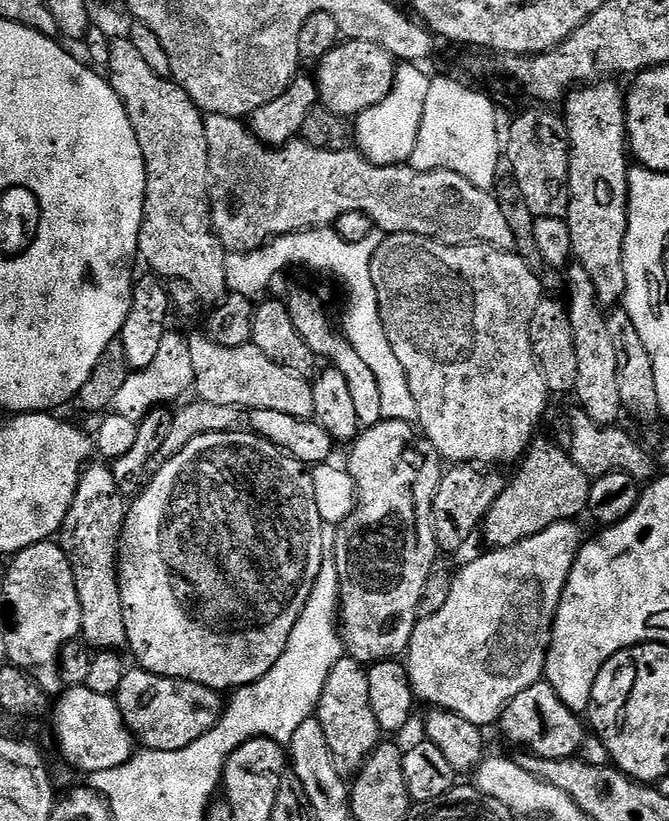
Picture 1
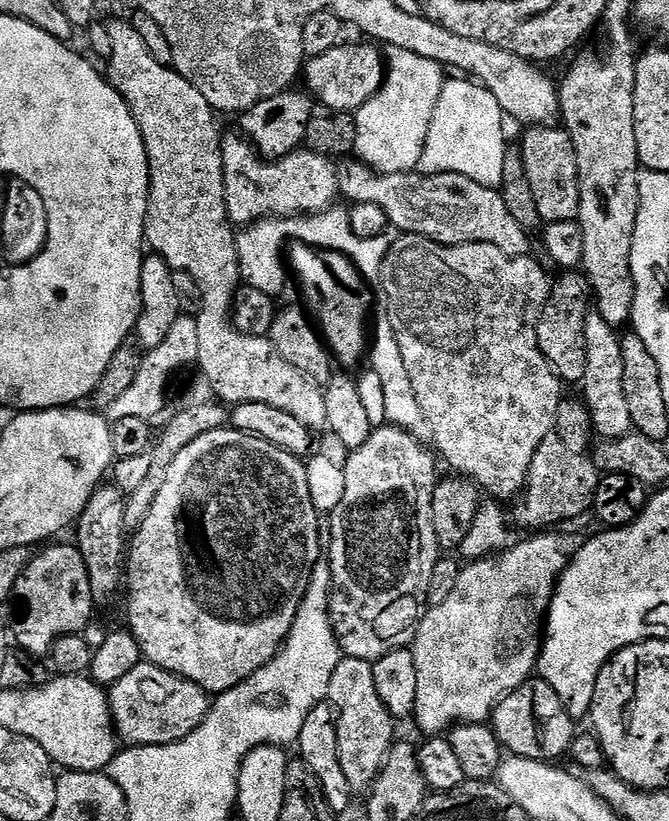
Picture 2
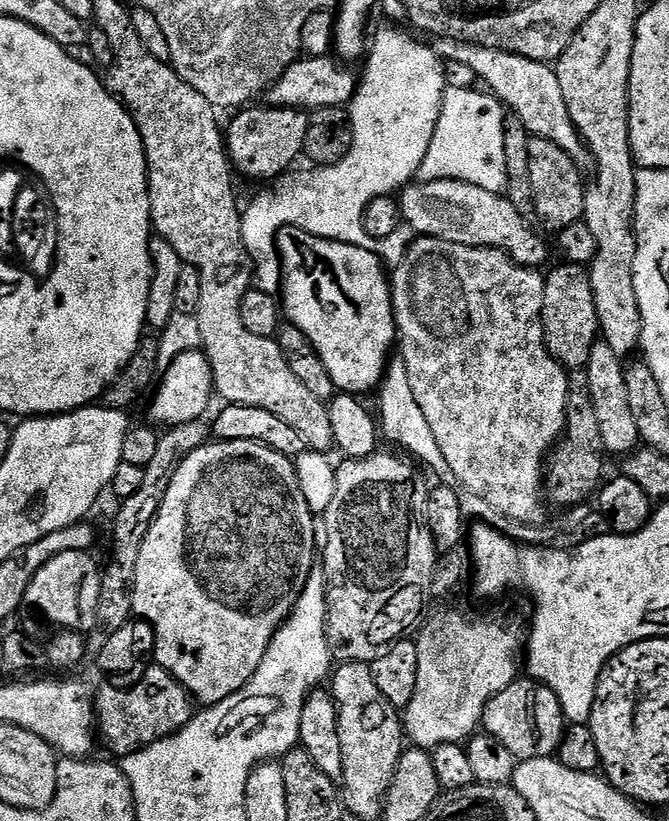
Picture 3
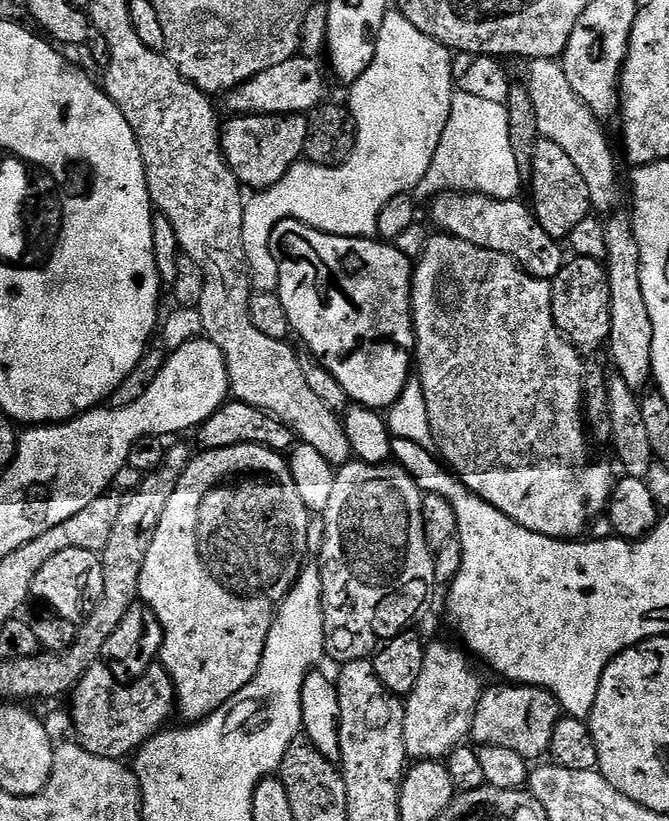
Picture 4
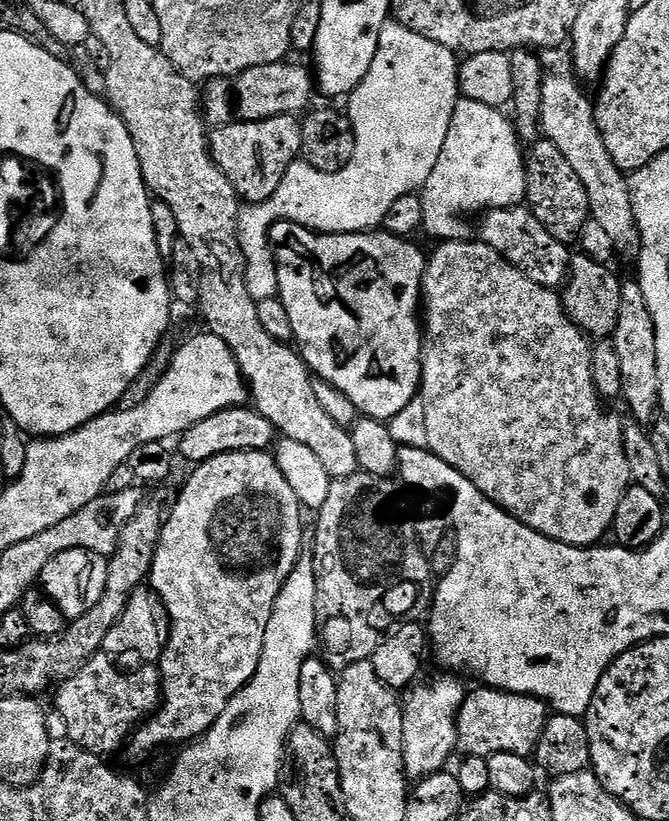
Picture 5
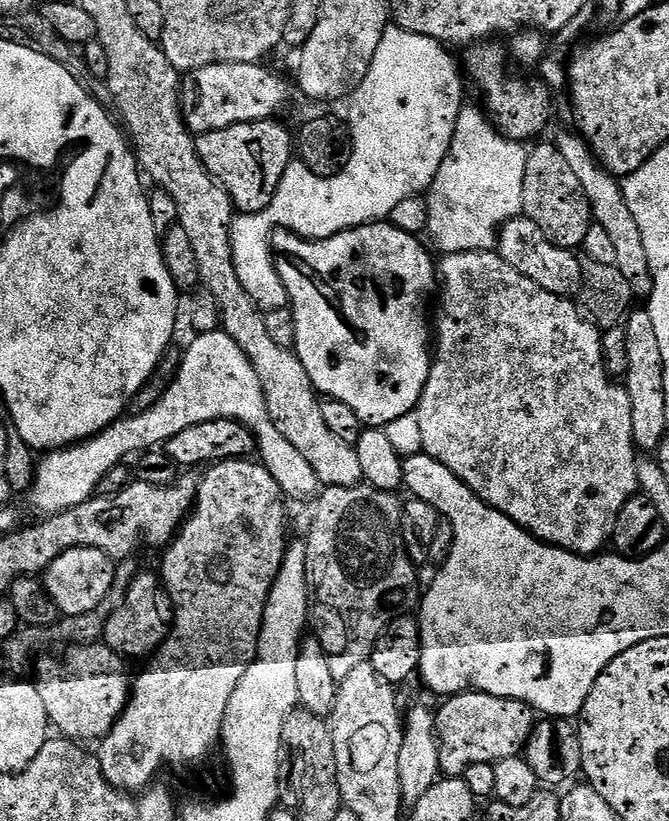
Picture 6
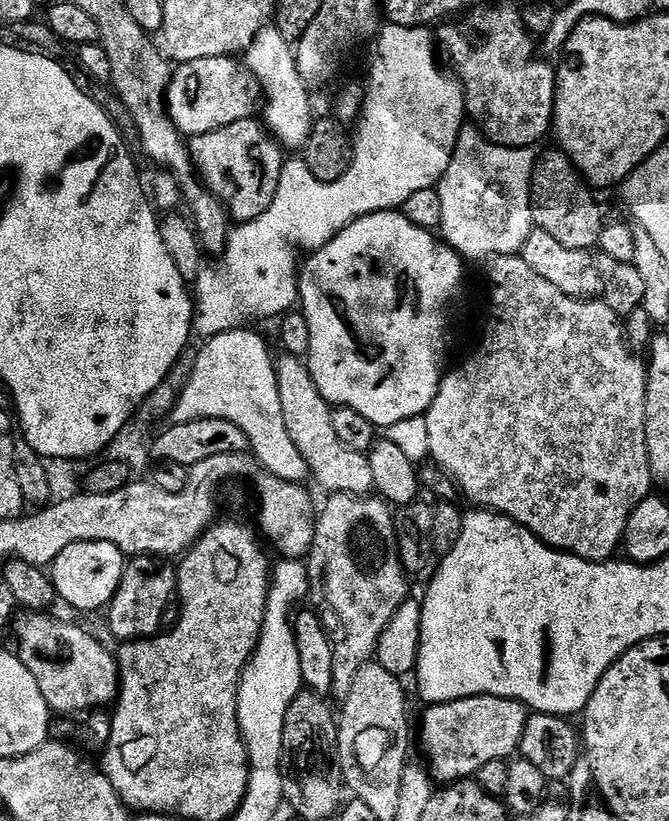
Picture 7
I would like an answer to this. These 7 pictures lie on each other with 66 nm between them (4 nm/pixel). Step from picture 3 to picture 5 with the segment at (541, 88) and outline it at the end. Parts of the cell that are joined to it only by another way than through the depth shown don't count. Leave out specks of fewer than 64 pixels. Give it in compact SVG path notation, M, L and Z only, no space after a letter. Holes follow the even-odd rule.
M552 74L545 77L542 86L541 131L545 139L558 146L575 174L582 179L587 190L587 201L590 202L590 218L598 222L600 231L608 236L611 247L633 255L641 246L641 236L634 218L627 175L606 150L605 140L597 125L595 103L590 96L586 96L580 88L582 86L573 77L570 78Z

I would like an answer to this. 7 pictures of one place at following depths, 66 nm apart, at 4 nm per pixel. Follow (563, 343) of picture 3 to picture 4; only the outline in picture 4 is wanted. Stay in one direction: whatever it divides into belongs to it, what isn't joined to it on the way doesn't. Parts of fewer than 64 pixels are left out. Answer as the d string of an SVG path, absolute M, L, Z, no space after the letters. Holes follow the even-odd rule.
M576 256L573 261L570 271L552 284L552 313L560 333L573 344L577 352L587 354L598 351L600 347L603 349L611 338L610 282L608 269L599 259Z

